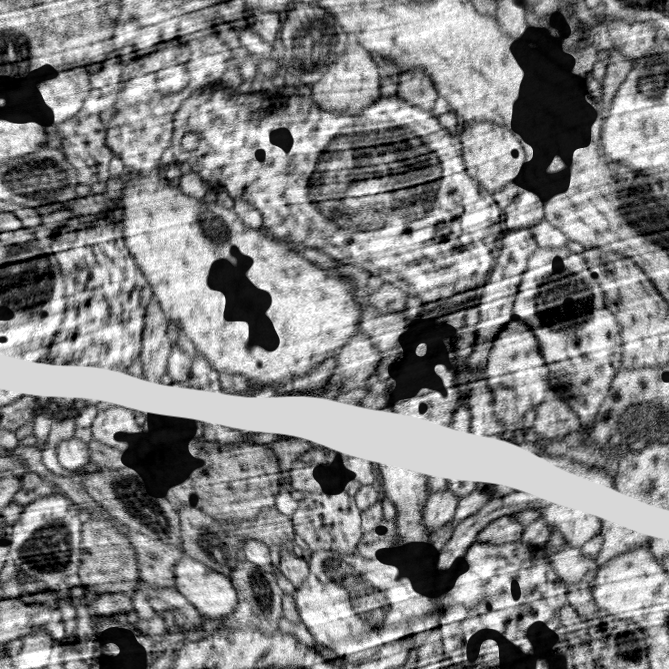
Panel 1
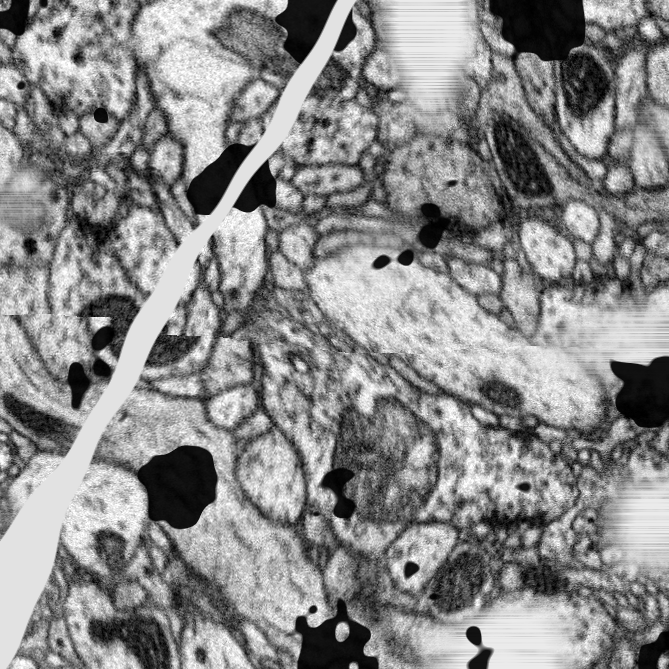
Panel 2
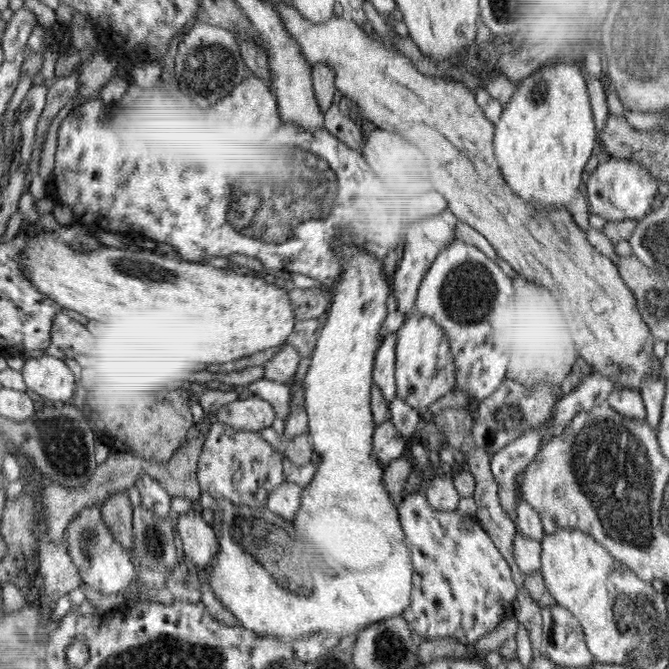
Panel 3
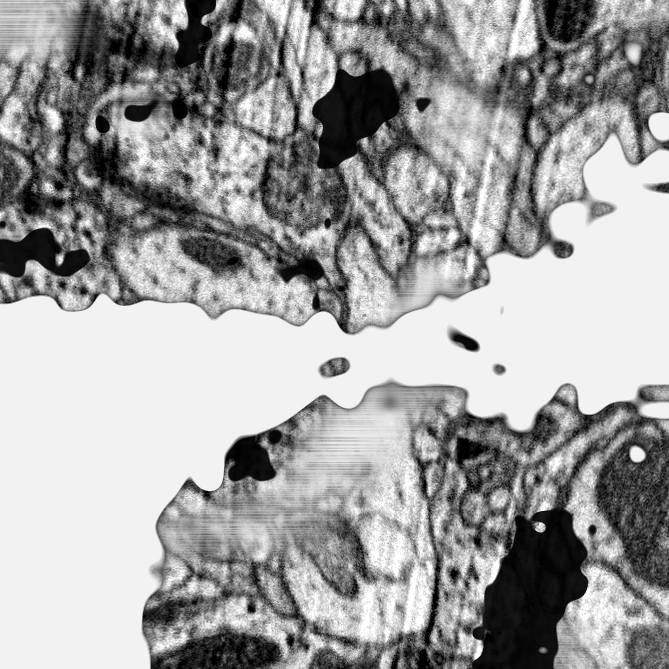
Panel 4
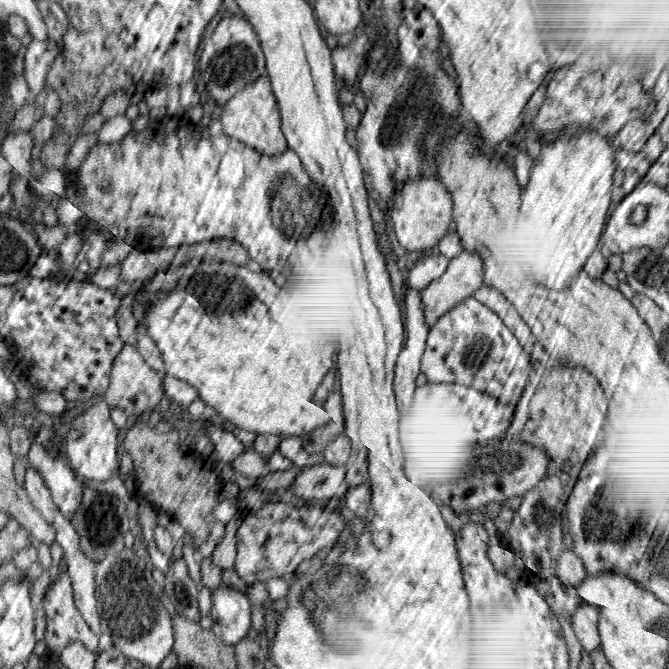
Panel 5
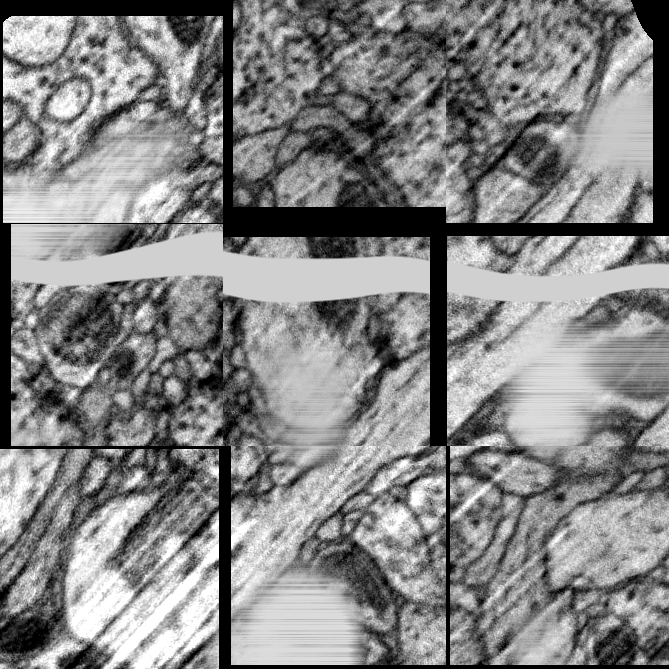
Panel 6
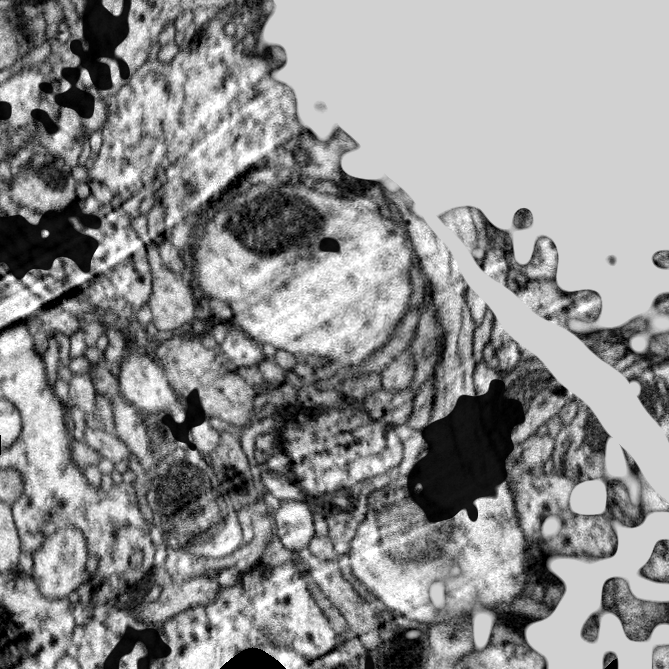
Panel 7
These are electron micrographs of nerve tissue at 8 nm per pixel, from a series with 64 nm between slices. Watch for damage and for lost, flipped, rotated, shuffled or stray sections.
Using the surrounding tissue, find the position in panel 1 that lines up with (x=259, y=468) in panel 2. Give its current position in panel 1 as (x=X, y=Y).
(x=506, y=162)

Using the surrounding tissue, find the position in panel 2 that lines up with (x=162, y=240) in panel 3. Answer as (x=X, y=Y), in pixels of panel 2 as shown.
(x=478, y=423)

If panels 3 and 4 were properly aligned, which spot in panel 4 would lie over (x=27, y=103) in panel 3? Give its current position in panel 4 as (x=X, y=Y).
(x=61, y=89)

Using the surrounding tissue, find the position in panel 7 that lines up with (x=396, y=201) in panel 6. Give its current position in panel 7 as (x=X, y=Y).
(x=252, y=172)

